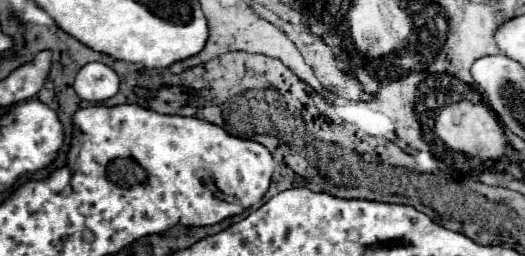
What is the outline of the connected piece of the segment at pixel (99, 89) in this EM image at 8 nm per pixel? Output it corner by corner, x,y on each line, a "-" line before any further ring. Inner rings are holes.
87,63
77,73
73,88
81,99
89,103
101,103
119,91
119,77
105,63

